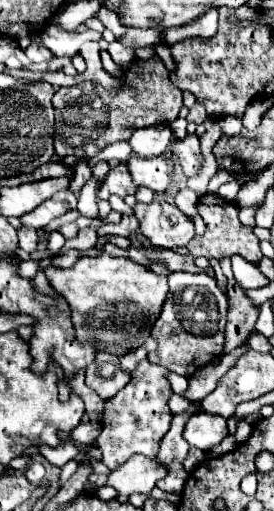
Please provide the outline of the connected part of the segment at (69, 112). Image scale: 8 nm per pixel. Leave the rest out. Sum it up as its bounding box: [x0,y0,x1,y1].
[52,57,182,157]

